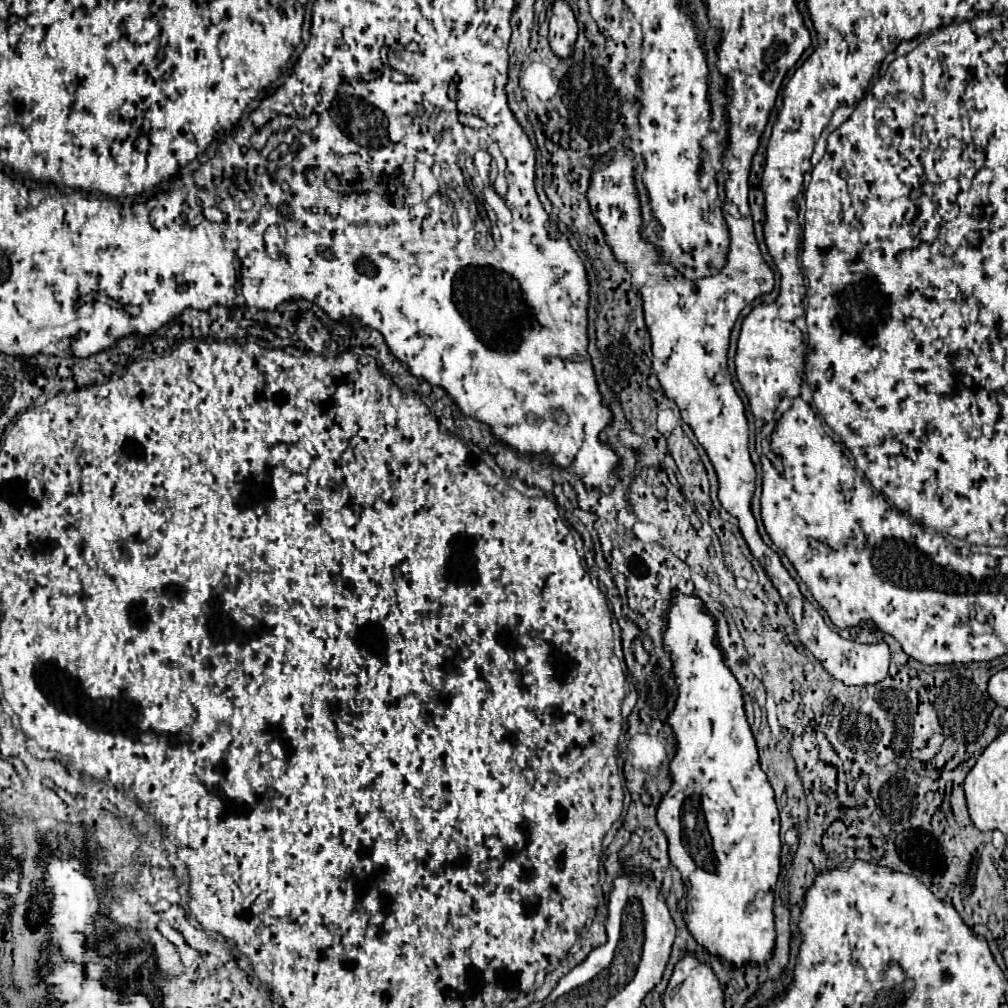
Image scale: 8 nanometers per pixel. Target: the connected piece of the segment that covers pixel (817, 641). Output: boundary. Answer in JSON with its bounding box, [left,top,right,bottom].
[797,604,889,686]

